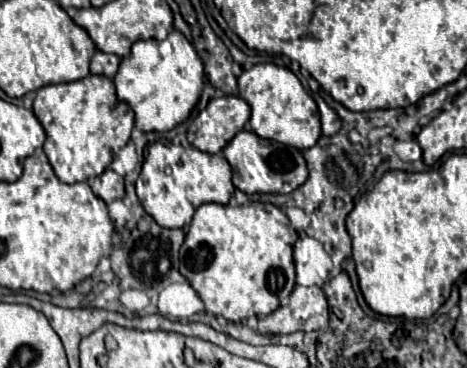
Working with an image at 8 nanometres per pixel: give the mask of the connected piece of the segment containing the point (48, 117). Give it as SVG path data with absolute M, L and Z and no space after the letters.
M88 75L84 79L72 81L72 83L58 83L58 85L46 85L36 91L34 99L34 115L42 123L46 131L44 141L44 153L56 173L58 179L64 183L78 183L90 179L90 175L100 175L104 169L110 167L114 155L130 141L130 131L134 127L134 111L118 101L114 81L102 75Z

